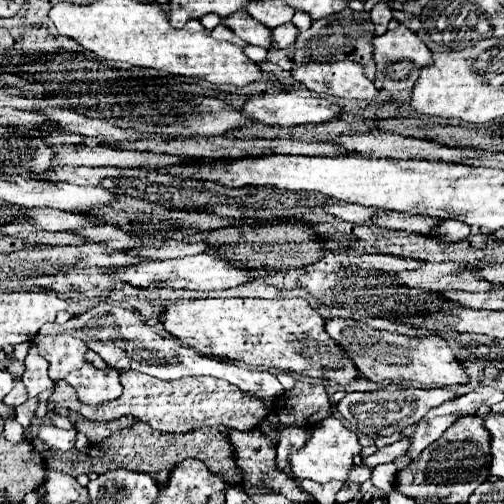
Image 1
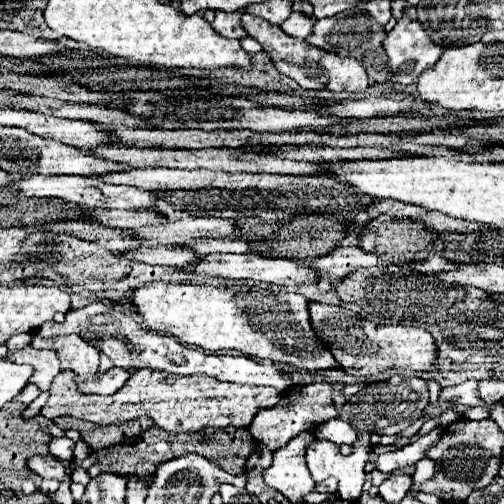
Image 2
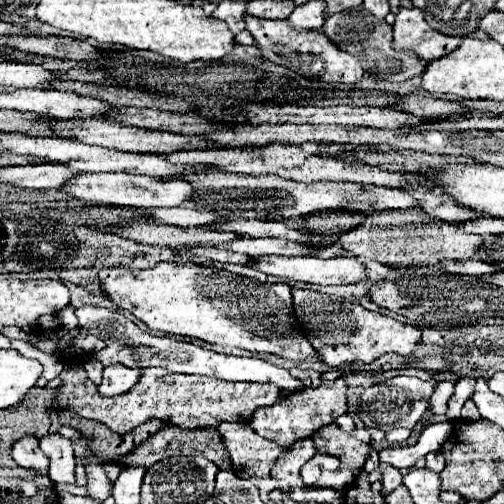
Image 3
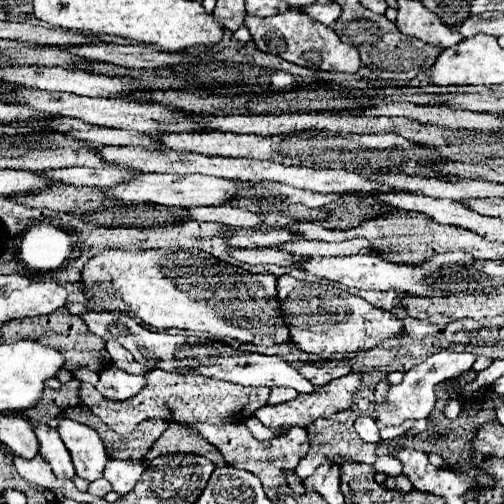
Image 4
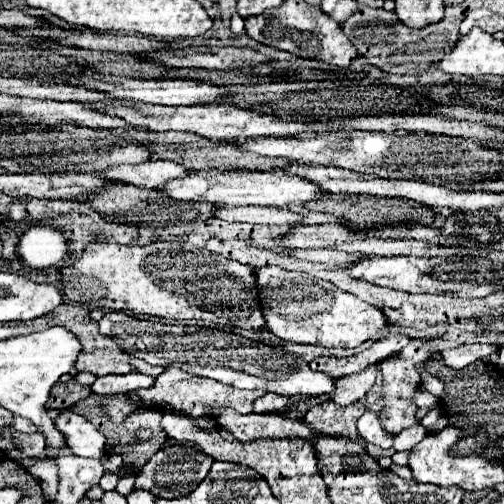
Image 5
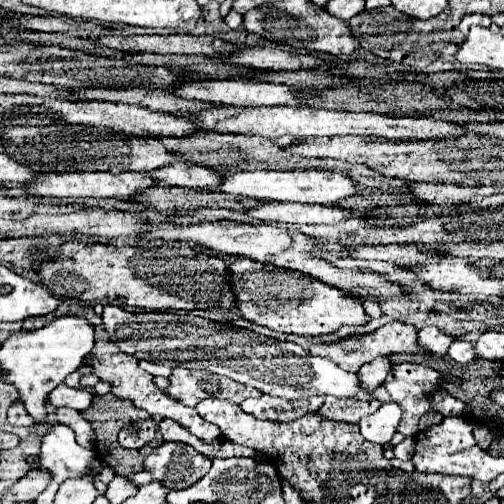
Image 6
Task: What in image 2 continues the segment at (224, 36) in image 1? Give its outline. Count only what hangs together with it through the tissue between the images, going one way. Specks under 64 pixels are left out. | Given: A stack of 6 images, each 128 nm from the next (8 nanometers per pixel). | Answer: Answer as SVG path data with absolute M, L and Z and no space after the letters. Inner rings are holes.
M216 12L212 28L222 36L240 40L246 36L244 28L240 28L240 16L242 16L242 12Z

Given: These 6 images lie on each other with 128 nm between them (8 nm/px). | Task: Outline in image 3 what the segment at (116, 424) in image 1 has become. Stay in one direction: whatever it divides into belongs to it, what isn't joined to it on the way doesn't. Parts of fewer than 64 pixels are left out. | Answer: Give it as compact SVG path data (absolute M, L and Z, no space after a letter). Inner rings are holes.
M62 410L62 412L58 412L58 416L60 416L60 424L62 426L76 428L80 434L88 436L92 440L94 452L104 462L120 462L128 452L132 452L132 448L136 448L140 442L144 442L150 436L154 436L164 426L164 422L152 418L150 422L142 424L140 428L134 428L126 436L120 436L120 434L112 432L110 428L106 428L104 424L88 420L88 418L82 418L76 412L72 412L72 410Z

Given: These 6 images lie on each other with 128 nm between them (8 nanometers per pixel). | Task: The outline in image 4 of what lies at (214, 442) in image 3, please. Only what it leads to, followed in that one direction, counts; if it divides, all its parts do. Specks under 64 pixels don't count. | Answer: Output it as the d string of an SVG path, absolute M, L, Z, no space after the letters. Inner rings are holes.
M172 422L170 428L164 432L164 436L160 436L156 440L156 444L152 446L152 450L150 450L150 454L146 458L152 460L156 456L170 454L170 452L202 454L202 456L210 458L216 466L222 466L224 464L224 458L220 456L220 452L212 444L208 444L204 438L188 432L184 424L176 424L176 422Z

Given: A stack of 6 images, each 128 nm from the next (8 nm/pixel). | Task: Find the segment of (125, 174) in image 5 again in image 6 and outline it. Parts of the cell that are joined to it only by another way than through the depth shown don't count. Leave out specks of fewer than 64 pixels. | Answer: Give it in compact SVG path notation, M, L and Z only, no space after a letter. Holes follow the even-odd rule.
M180 158L174 164L154 170L150 174L154 180L160 180L162 186L184 186L184 188L210 188L220 180L218 172L204 166L188 164Z

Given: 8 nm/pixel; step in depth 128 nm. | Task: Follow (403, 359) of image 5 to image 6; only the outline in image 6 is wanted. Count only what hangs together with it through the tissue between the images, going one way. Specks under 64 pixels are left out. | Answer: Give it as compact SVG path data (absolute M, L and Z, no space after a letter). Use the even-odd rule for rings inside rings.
M422 328L422 330L418 332L418 340L420 340L420 344L422 344L426 350L430 350L432 354L440 354L440 356L442 356L442 354L448 352L450 344L452 344L456 338L444 334L444 332L440 332L438 328ZM394 364L384 380L384 388L388 390L388 394L392 396L392 400L396 404L400 404L404 408L402 414L402 422L398 426L398 432L402 432L404 436L414 436L418 432L418 420L426 414L432 412L432 404L434 404L434 396L444 390L444 384L452 382L456 388L462 386L460 378L450 378L438 370L432 370L428 366L422 364Z

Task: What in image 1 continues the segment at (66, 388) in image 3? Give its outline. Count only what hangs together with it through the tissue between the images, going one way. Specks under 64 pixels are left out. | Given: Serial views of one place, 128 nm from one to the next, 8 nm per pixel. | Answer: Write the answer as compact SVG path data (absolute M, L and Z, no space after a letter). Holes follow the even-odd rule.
M122 372L122 386L124 392L120 398L96 406L82 404L76 396L76 390L66 384L64 380L56 382L56 388L48 400L48 406L66 406L68 410L88 418L88 420L116 420L122 416L134 416L136 420L148 422L152 428L158 428L162 432L190 432L196 428L206 426L218 426L224 424L234 430L254 430L262 418L266 418L272 412L270 400L260 400L256 396L248 396L246 392L240 392L236 386L228 384L226 380L216 380L212 376L192 376L192 378L180 378L180 380L158 380L142 372Z

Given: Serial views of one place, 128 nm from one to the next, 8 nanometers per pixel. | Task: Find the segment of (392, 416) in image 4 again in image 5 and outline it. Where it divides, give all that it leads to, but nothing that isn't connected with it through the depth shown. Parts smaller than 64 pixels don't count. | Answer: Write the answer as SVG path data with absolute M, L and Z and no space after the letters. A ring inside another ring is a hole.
M462 344L456 348L448 348L442 352L442 360L446 366L460 370L476 360L488 360L492 354L500 350L498 344ZM424 386L416 390L416 396L414 396L414 402L416 402L416 406L426 406L426 408L432 408L432 406L436 406L436 404L438 404L436 396L428 394Z

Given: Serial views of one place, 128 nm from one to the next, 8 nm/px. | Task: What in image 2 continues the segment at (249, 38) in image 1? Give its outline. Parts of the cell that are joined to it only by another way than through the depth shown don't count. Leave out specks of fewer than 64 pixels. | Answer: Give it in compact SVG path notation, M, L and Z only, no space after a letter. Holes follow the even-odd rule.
M248 12L242 14L242 26L246 28L248 36L256 38L260 42L260 46L268 52L268 56L270 56L272 64L278 68L278 72L290 76L302 88L314 88L314 90L326 88L326 90L332 90L332 92L364 92L366 86L368 86L366 70L354 58L336 56L332 52L320 52L320 48L312 48L308 42L296 40L294 36L284 34L280 26L268 24L266 20L262 20L258 16L252 16Z

